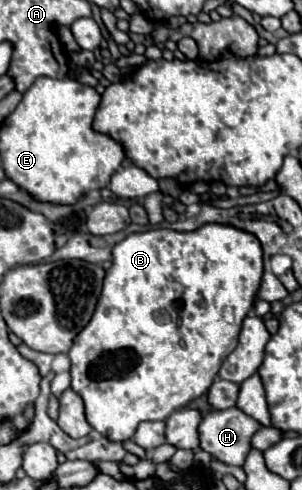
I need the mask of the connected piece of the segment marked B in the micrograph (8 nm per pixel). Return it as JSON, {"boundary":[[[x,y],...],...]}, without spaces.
{"boundary":[[[205,224],[195,232],[175,232],[175,230],[159,228],[159,230],[131,234],[123,242],[119,242],[113,248],[113,266],[107,270],[107,276],[105,276],[105,282],[103,282],[103,292],[101,292],[101,298],[97,302],[95,314],[93,314],[91,322],[75,336],[73,346],[69,350],[71,378],[73,378],[71,388],[83,398],[85,416],[87,416],[87,422],[91,424],[91,428],[97,430],[99,434],[107,436],[111,442],[125,442],[125,440],[133,438],[133,434],[137,432],[137,426],[141,422],[145,422],[145,420],[167,420],[167,416],[173,410],[183,408],[191,400],[205,394],[209,390],[209,386],[213,384],[221,362],[237,346],[241,322],[255,302],[255,294],[257,294],[259,282],[261,282],[261,276],[263,276],[263,252],[261,252],[259,240],[253,234],[241,232],[233,226]]]}

